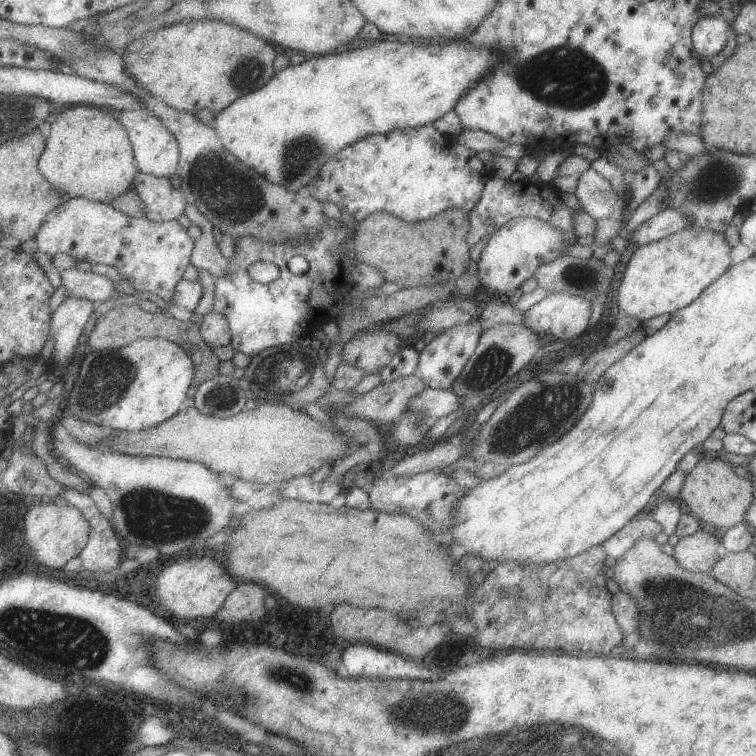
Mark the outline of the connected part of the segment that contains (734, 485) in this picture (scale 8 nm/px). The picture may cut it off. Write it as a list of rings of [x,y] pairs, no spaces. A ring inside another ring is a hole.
[[[703,454],[698,455],[693,470],[685,476],[679,492],[679,502],[689,508],[689,513],[696,517],[702,527],[719,533],[744,522],[743,516],[754,499],[751,494],[754,481],[749,476],[737,476],[734,466],[723,458],[703,458]]]

